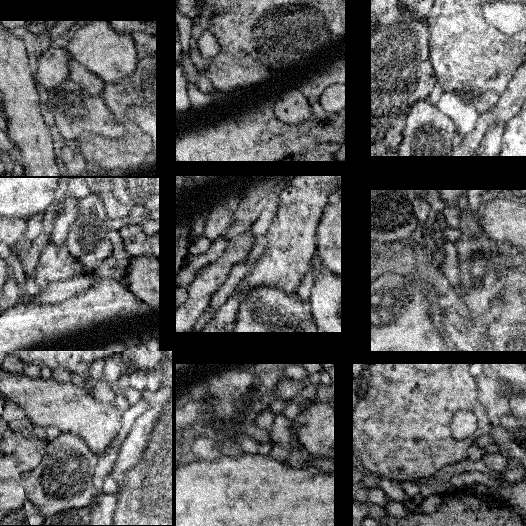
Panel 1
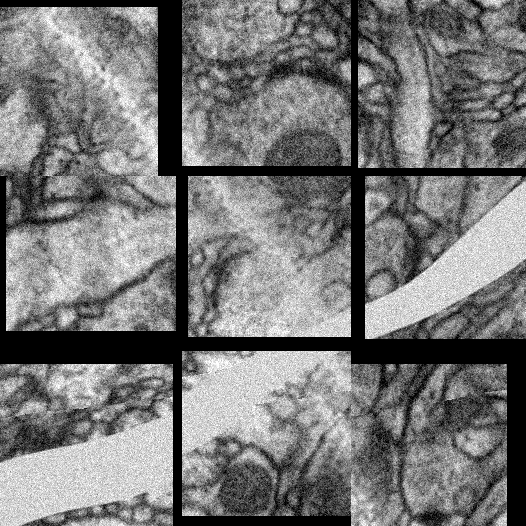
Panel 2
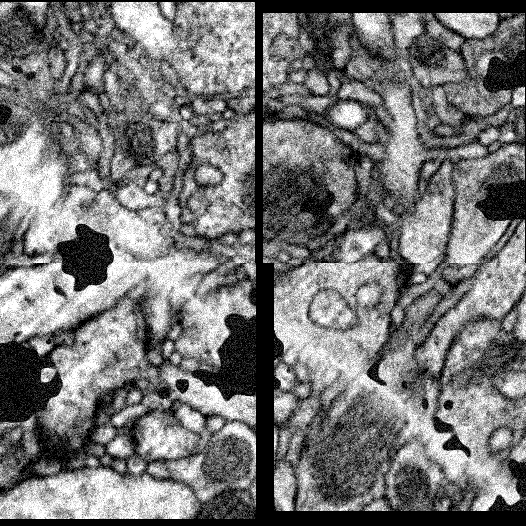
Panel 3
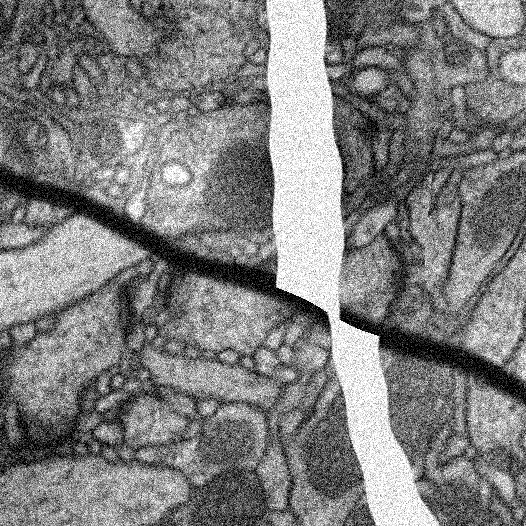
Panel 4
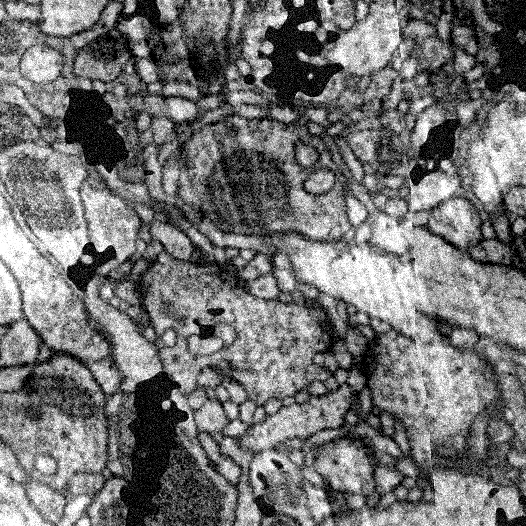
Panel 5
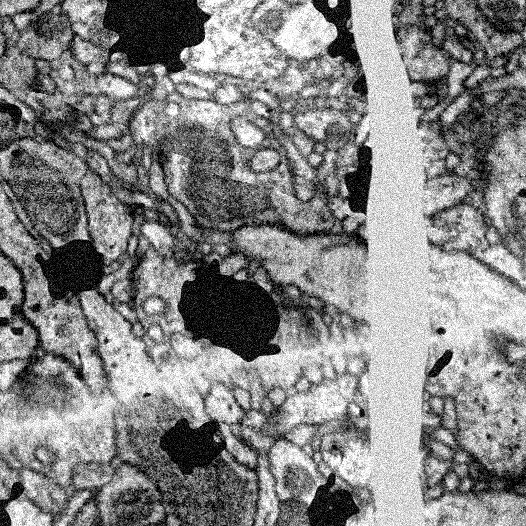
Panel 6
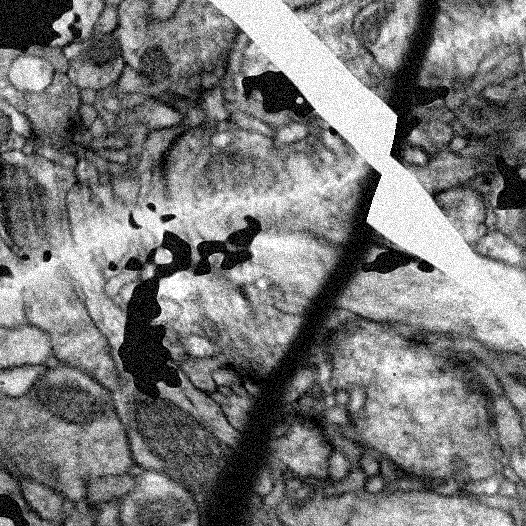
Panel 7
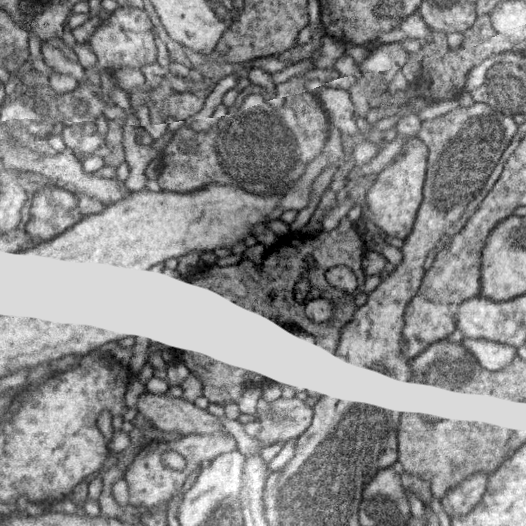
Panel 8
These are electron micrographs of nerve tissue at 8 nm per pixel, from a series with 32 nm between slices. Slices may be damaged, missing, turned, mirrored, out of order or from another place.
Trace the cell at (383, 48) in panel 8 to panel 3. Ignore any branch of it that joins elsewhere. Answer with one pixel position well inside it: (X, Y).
(346, 116)

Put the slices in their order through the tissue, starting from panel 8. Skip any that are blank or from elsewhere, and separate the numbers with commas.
8, 7, 6, 5, 4, 3, 2, 1

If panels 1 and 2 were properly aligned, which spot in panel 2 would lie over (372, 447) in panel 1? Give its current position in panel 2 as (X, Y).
(203, 31)

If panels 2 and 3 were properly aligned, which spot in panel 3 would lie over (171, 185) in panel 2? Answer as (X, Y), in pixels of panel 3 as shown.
(161, 239)

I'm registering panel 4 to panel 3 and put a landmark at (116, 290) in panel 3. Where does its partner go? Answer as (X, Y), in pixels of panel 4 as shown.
(107, 273)

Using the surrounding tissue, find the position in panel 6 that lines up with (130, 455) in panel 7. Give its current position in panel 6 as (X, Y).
(114, 444)

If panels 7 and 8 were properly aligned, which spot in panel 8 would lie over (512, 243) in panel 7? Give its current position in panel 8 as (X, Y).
(0, 239)

